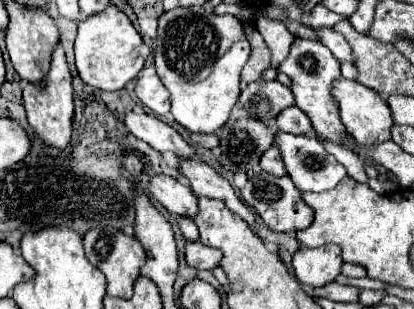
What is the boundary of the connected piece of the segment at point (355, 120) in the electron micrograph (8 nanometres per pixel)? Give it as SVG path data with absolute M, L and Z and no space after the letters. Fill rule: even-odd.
M339 78L333 84L333 96L339 102L341 122L353 138L391 138L393 116L379 92L357 80Z

